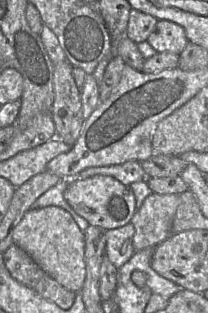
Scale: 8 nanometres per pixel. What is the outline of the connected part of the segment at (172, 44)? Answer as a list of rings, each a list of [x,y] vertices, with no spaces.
[[[158,20],[155,29],[146,40],[157,52],[172,52],[179,55],[189,40],[179,24],[168,20]]]

